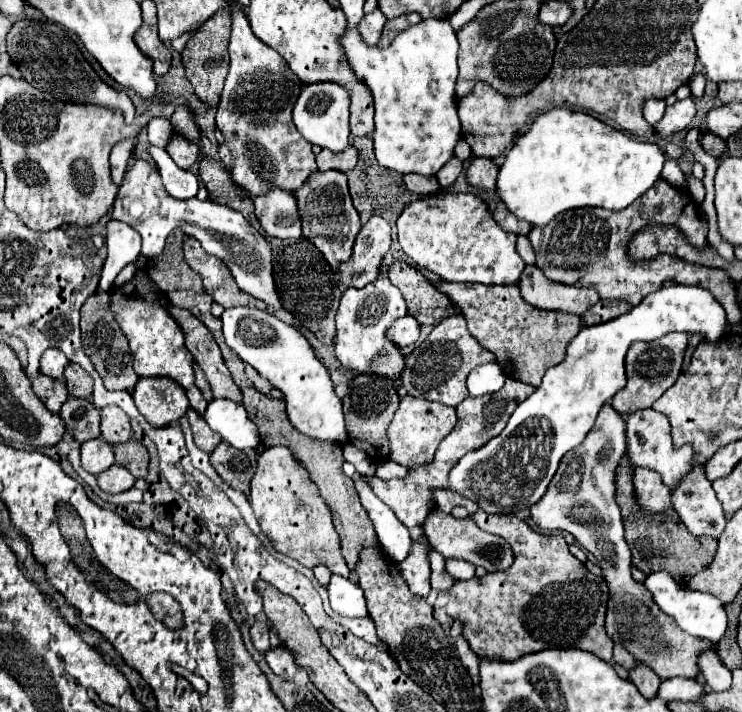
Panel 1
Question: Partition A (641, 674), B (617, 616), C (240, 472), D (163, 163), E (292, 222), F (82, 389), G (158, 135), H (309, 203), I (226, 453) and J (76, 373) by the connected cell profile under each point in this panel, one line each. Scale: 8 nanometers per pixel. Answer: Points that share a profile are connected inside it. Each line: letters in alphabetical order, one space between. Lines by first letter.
A
B
C I
D
E
F J
G
H

